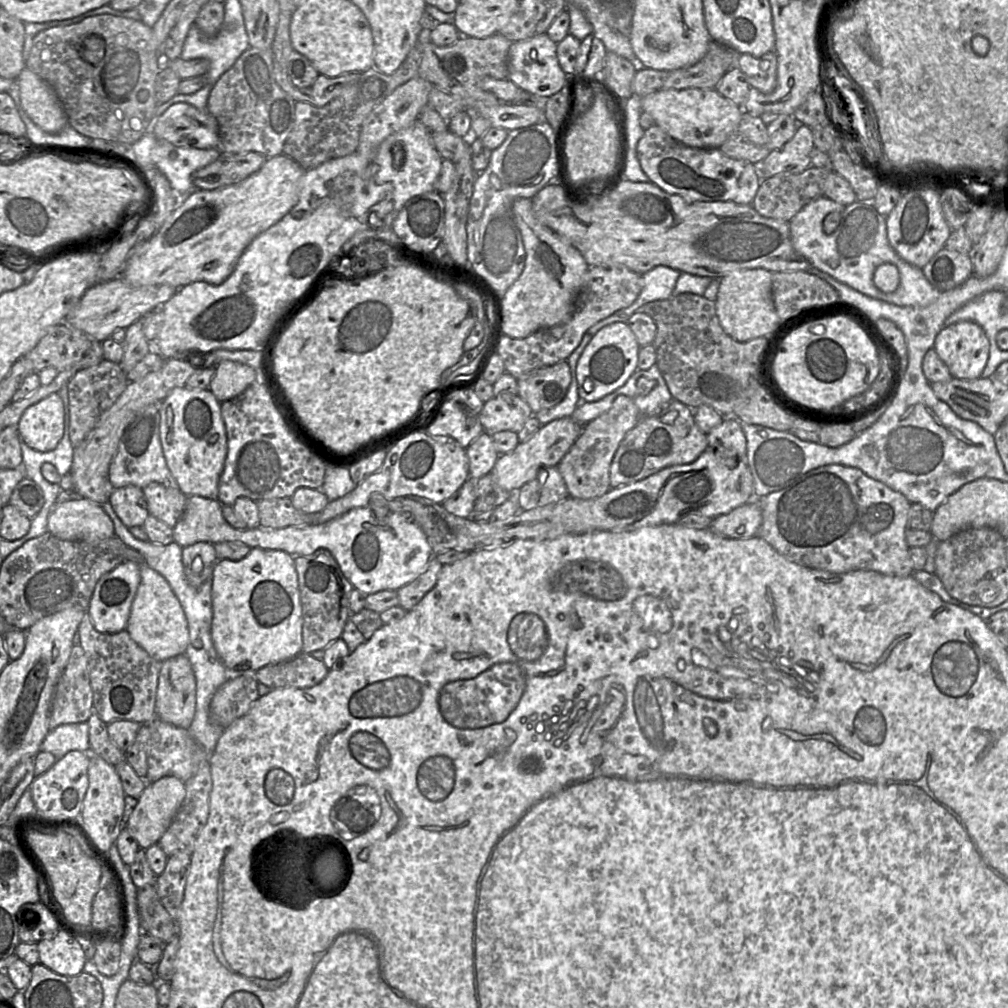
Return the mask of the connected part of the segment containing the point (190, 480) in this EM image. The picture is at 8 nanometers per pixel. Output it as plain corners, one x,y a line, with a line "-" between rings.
176,387
160,403
159,436
166,464
186,496
217,500
219,478
227,455
221,403
208,390

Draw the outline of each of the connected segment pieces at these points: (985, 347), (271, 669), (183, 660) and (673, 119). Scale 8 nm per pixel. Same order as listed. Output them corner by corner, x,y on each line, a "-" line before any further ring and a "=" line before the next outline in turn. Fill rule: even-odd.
960,321
944,326
933,348
953,377
974,380
981,377
987,364
990,342
978,323
=
302,652
285,662
259,669
256,672
256,679
271,688
310,688
320,683
328,671
322,660
=
186,654
163,661
156,691
155,716
189,729
196,712
196,678
=
688,88
683,90
666,89
650,93
641,98
642,112
649,113
654,124
662,128
673,139
692,148
720,148
737,129
743,114
743,106
722,96
715,88

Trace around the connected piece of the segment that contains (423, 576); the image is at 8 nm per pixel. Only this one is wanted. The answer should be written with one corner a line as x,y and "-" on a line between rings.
433,556
427,567
409,584
397,590
399,606
406,611
416,606
435,586
443,565

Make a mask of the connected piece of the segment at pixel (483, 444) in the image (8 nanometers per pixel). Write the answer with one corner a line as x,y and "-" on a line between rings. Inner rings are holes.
485,431
466,448
466,454
469,460
469,475
474,480
489,474
500,456
492,435

